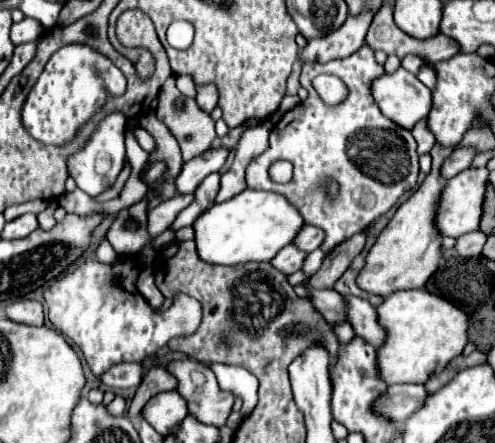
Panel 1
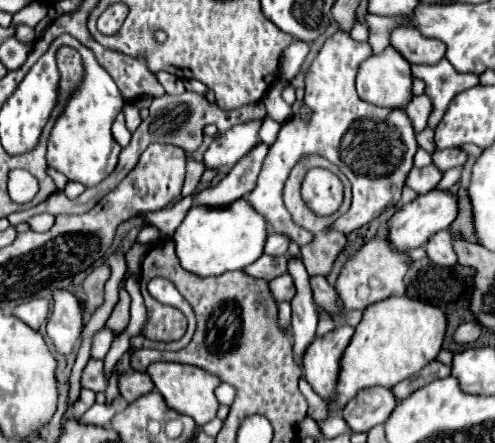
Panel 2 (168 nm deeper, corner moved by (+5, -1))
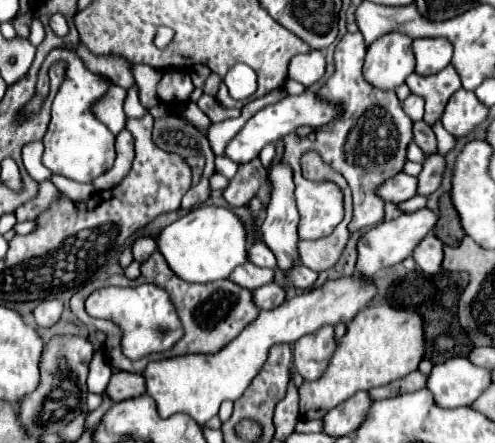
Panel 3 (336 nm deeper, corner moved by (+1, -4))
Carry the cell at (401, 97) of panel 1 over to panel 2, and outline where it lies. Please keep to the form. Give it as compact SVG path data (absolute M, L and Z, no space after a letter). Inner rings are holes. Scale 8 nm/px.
M388 46L382 54L372 54L368 60L364 60L358 68L356 76L356 90L358 96L370 104L382 106L382 108L406 108L408 100L412 98L412 74L410 74L410 62L400 56L392 46Z

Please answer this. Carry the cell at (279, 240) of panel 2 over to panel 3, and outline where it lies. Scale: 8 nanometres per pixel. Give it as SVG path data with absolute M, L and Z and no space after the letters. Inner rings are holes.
M254 243L254 245L248 249L248 259L250 259L252 263L256 263L258 267L276 269L276 257L274 257L274 253L268 249L266 243Z

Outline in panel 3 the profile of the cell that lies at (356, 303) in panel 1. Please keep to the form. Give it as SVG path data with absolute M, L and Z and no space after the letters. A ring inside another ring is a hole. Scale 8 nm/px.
M304 265L296 267L296 271L292 271L292 275L286 275L288 285L300 287L300 289L314 289L316 279L318 279L318 273L314 273L312 269L308 269Z

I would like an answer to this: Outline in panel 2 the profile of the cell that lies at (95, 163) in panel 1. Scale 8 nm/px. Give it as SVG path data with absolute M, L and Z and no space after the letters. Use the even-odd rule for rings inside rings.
M84 66L84 76L72 92L66 108L56 118L46 148L48 166L62 172L68 180L82 182L84 186L96 186L118 164L120 144L112 138L110 126L116 114L122 110L124 100L112 76L102 66Z

